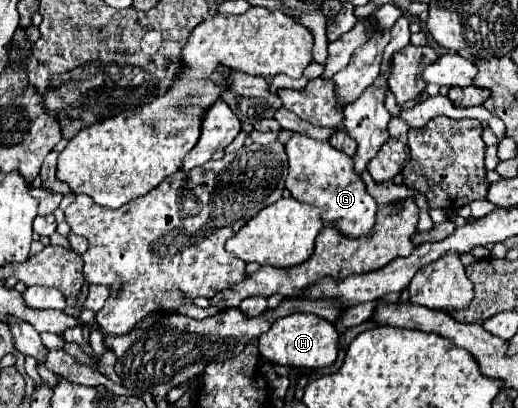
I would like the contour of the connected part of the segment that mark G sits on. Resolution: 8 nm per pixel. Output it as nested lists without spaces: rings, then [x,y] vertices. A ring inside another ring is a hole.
[[[291,132],[285,152],[289,158],[287,190],[293,198],[321,208],[323,220],[335,222],[345,236],[365,236],[373,228],[377,204],[367,192],[361,176],[353,172],[351,156],[337,152],[337,148],[333,148],[327,140],[313,140],[299,132]]]

